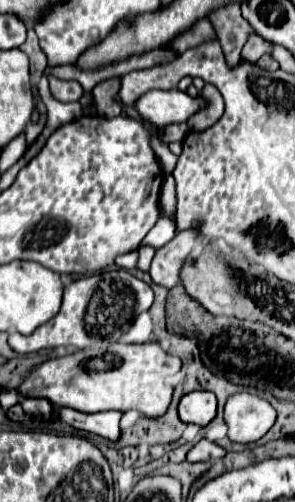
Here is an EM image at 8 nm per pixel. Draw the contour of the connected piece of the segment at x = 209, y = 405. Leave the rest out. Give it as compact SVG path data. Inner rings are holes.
M193 391L179 403L179 417L183 423L209 425L217 413L217 399L211 391Z

